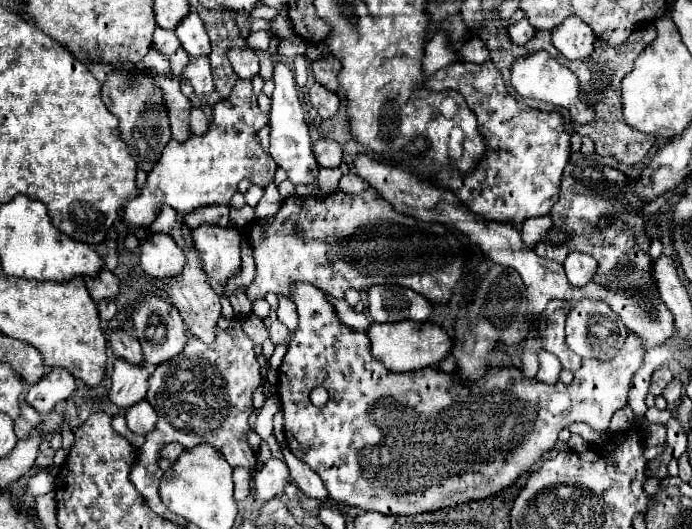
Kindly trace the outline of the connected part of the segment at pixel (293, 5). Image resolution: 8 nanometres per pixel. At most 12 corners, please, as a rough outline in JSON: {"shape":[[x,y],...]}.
{"shape":[[287,1],[293,29],[311,43],[329,35],[311,1]]}

